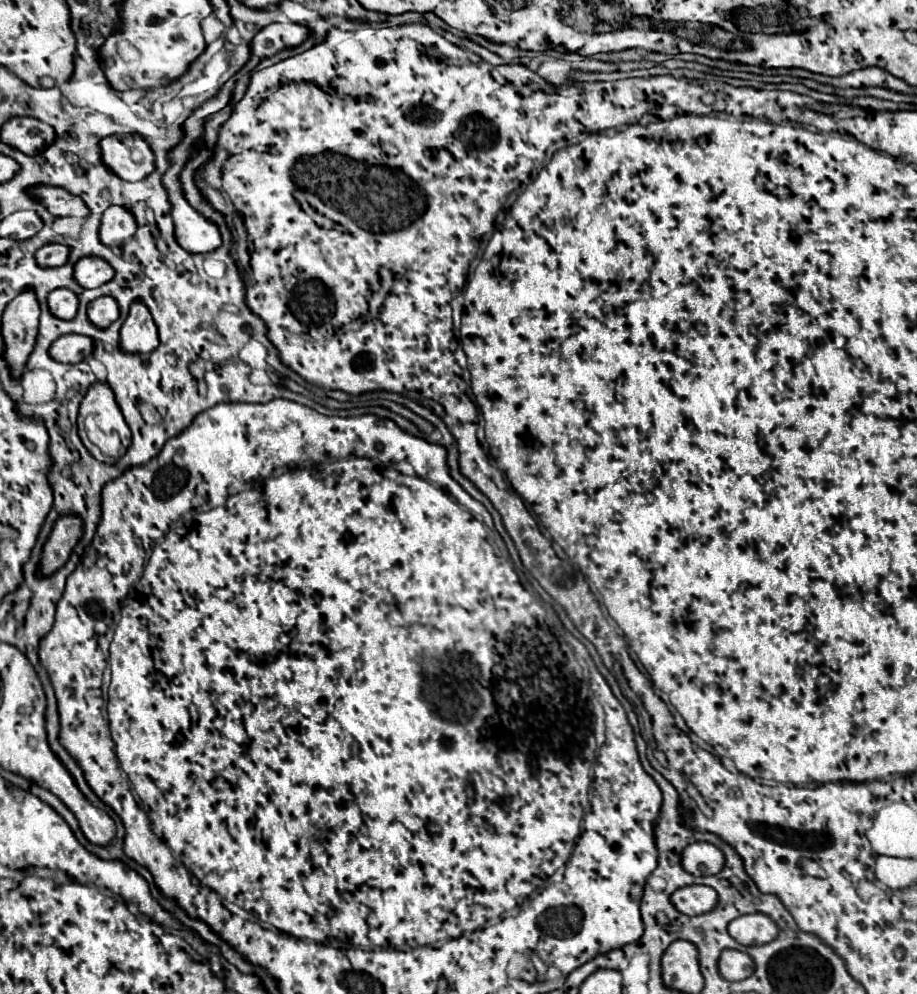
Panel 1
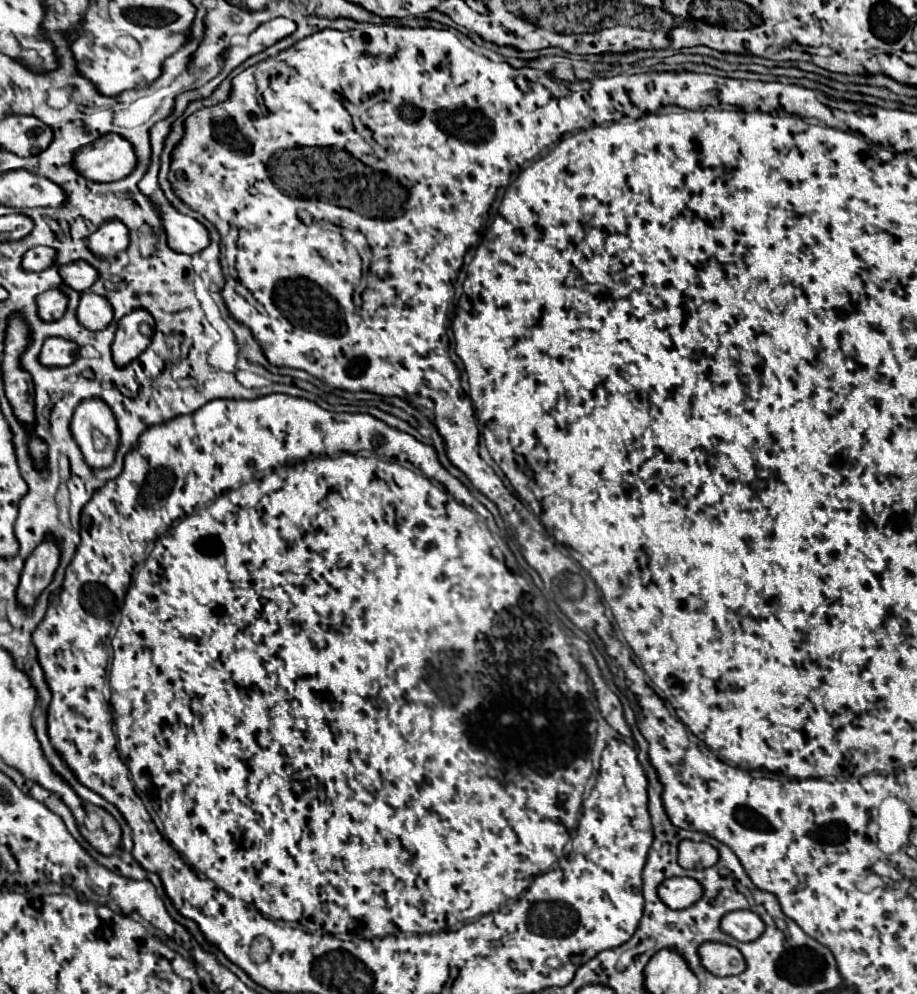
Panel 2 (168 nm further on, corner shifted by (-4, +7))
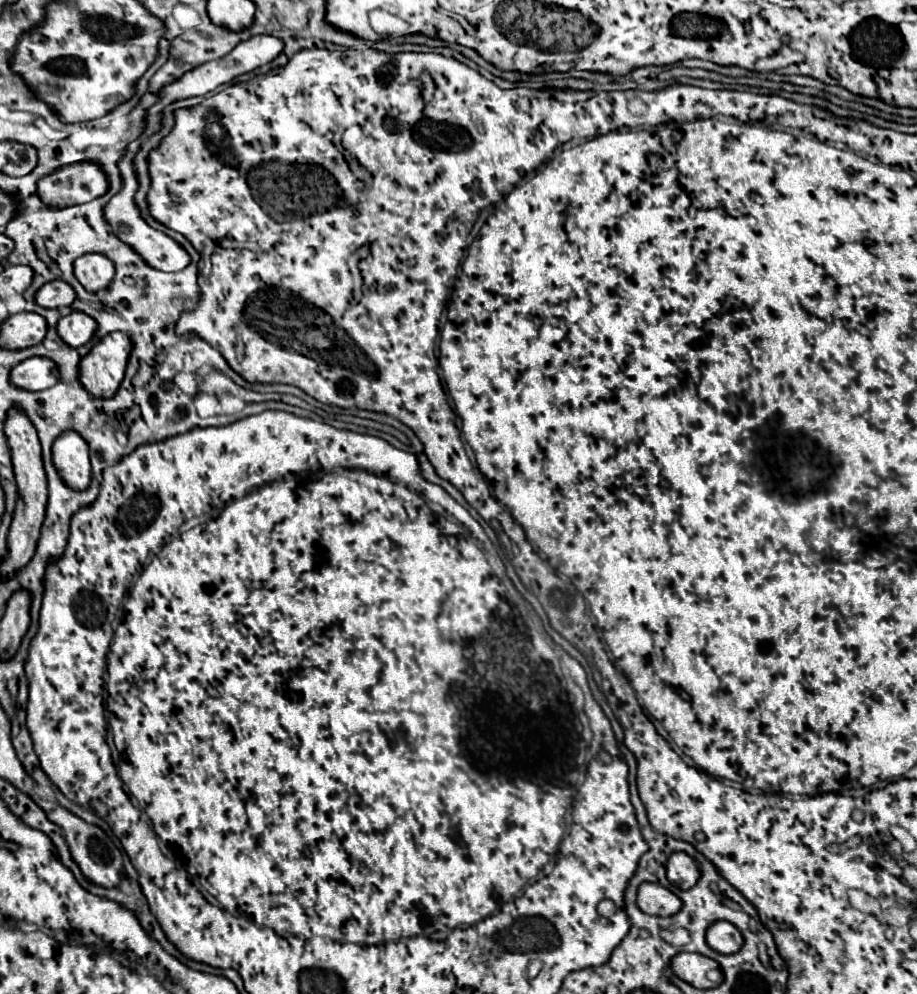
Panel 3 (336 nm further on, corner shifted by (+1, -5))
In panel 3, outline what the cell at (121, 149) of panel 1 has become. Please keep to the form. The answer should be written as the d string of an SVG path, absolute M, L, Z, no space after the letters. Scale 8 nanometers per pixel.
M93 162L63 166L37 182L37 194L49 208L67 208L85 204L107 190L105 172Z

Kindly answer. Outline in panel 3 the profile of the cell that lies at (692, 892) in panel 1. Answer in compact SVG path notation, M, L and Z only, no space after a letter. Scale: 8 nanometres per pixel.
M643 882L637 890L637 906L651 916L673 916L681 910L681 900L661 884Z

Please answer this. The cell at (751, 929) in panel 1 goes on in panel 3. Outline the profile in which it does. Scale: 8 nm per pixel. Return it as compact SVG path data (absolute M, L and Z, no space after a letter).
M719 920L719 922L713 922L707 930L707 944L719 954L737 952L741 948L741 942L743 942L743 936L731 922Z

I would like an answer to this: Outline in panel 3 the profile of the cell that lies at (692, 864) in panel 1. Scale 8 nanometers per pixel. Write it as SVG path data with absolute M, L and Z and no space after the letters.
M685 852L671 854L665 868L667 868L669 882L675 882L681 890L693 888L697 878L701 876L699 868L697 868L697 862L691 856L687 856Z

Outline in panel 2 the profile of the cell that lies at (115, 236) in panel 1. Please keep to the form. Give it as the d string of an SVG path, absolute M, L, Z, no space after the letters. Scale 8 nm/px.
M106 220L88 240L88 246L94 254L102 258L114 258L130 244L130 230L118 220Z

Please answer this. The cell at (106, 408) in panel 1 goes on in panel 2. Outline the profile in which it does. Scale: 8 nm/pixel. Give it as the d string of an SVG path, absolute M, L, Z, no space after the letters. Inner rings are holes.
M100 398L84 400L74 410L70 430L72 430L74 440L78 442L82 454L84 454L84 458L90 466L106 468L114 462L114 456L116 456L118 444L120 444L120 430L118 430L118 422L116 422L112 408L104 400L100 400ZM92 428L98 428L110 440L108 448L102 454L96 452L94 446L92 446L92 436L90 436Z

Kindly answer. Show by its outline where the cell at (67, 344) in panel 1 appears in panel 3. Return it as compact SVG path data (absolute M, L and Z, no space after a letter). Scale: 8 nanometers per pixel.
M35 356L35 358L27 358L27 360L19 362L11 370L9 380L15 388L39 392L57 382L57 368L53 366L53 362L49 362L49 358Z

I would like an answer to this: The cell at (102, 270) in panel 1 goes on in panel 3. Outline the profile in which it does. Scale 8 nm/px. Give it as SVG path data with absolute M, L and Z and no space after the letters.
M57 280L43 284L35 294L35 302L43 308L63 308L63 306L69 306L73 300L75 300L73 288Z

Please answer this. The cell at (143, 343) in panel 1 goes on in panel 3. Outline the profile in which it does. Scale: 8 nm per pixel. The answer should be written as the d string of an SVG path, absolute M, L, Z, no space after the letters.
M111 332L97 342L79 362L79 382L95 398L113 398L127 366L131 342L121 332Z

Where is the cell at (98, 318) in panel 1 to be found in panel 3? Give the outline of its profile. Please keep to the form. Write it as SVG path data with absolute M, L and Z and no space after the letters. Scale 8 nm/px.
M75 310L61 316L61 320L57 322L59 338L65 344L69 344L71 348L79 348L79 346L87 344L93 338L95 328L97 328L97 324L93 322L93 318L89 318L87 314L75 312Z

